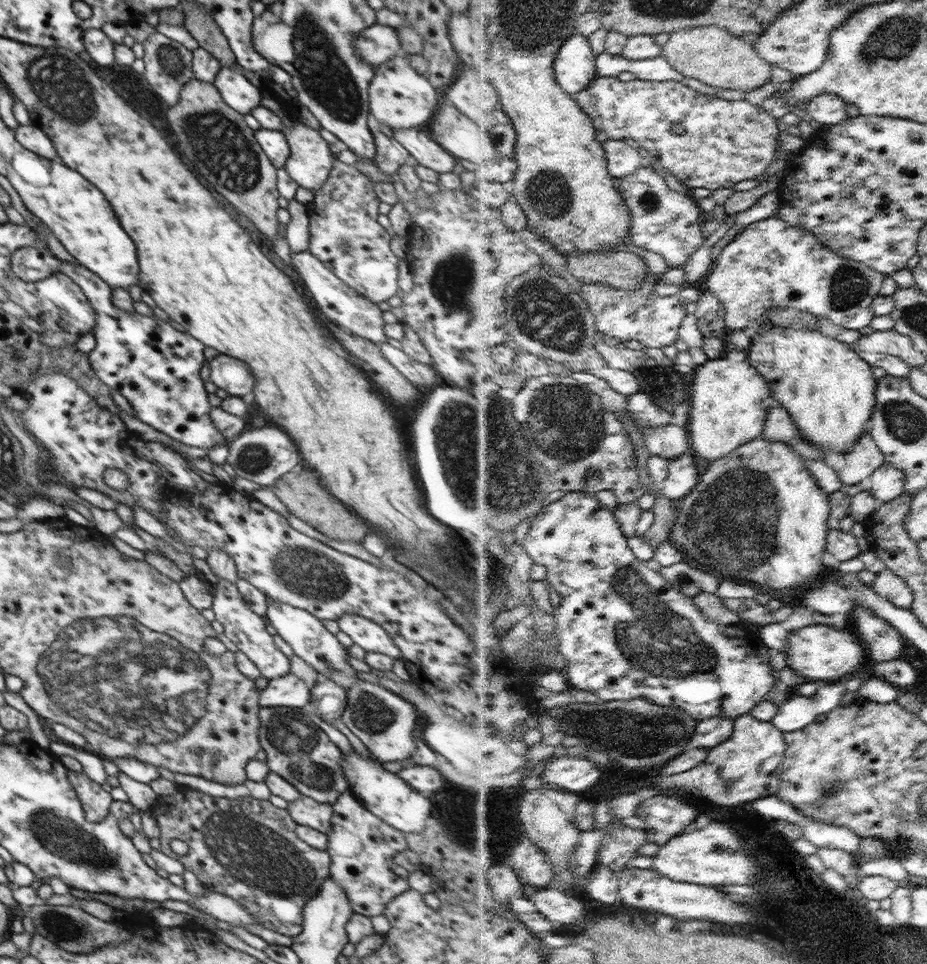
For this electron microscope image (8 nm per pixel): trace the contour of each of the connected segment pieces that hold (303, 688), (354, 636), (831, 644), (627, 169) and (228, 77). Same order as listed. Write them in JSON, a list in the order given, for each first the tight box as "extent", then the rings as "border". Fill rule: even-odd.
[{"extent":[259,673,311,709],"border":[[[293,673],[269,680],[266,688],[261,690],[259,706],[288,706],[302,709],[311,699],[310,686]]]},{"extent":[336,614,401,659],"border":[[[344,614],[336,621],[340,626],[340,631],[348,635],[354,645],[366,652],[387,654],[394,659],[401,658],[401,650],[396,647],[386,630],[383,630],[377,622],[372,622],[357,614]]]},{"extent":[787,624,866,680],"border":[[[816,624],[816,626],[806,626],[790,634],[791,652],[787,659],[790,668],[796,670],[801,679],[806,680],[832,680],[850,674],[856,666],[862,664],[866,652],[862,646],[862,639],[854,630],[834,630],[832,626]]]},{"extent":[604,138,647,181],"border":[[[609,138],[604,142],[604,146],[612,175],[616,176],[619,181],[632,176],[640,167],[647,164],[644,156],[636,148],[632,148],[622,140]]]},{"extent":[213,67,264,114],"border":[[[221,67],[213,84],[224,102],[242,114],[252,112],[260,104],[264,93],[230,67]]]}]

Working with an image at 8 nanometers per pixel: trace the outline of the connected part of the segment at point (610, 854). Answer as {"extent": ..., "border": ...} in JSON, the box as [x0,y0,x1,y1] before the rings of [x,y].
{"extent":[599,826,649,873],"border":[[[613,826],[613,832],[603,840],[599,862],[621,873],[636,858],[638,850],[648,842],[649,832],[646,828]]]}

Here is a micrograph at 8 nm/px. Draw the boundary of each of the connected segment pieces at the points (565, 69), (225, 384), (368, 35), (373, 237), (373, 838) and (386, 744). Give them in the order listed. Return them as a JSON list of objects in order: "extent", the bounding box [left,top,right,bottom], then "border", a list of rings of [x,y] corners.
[{"extent":[556,32,599,99],"border":[[[576,32],[560,50],[556,62],[556,77],[560,85],[578,99],[599,77],[598,60],[592,50],[590,38]]]},{"extent":[209,355,256,397],"border":[[[218,355],[209,362],[210,380],[232,396],[241,397],[254,392],[256,378],[244,362],[230,355]]]},{"extent":[354,23,401,67],"border":[[[376,23],[360,32],[360,38],[356,40],[354,51],[362,63],[377,67],[401,53],[398,33],[390,26]]]},{"extent":[309,160,401,305],"border":[[[334,160],[329,177],[315,190],[314,216],[310,216],[309,251],[322,261],[350,288],[378,305],[401,294],[399,287],[399,258],[392,252],[392,237],[378,221],[380,199],[374,193],[374,183],[358,171]]]},{"extent":[325,791,410,917],"border":[[[352,791],[342,793],[335,804],[332,804],[332,808],[331,829],[326,834],[327,849],[325,850],[331,860],[329,874],[333,881],[346,893],[345,897],[348,898],[354,913],[369,917],[383,914],[384,907],[388,902],[405,890],[410,889],[407,879],[392,871],[392,866],[395,864],[394,856],[408,848],[404,833],[372,814],[364,805],[360,804]]]},{"extent":[341,682,418,762],"border":[[[360,682],[347,689],[347,705],[341,716],[344,724],[379,762],[408,760],[417,751],[413,736],[414,729],[418,727],[416,718],[418,716],[411,702],[370,682]]]}]

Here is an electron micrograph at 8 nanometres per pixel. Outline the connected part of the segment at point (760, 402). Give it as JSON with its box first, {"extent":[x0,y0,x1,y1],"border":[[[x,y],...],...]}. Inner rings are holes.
{"extent":[689,356,778,463],"border":[[[725,356],[696,367],[689,428],[692,449],[713,463],[765,434],[771,408],[778,400],[768,379],[749,359],[733,361]]]}

